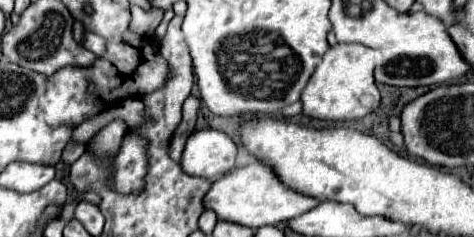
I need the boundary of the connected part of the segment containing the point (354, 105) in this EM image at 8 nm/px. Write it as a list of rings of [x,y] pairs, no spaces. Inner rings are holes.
[[[341,44],[329,48],[323,54],[319,66],[315,68],[313,76],[309,78],[301,102],[303,112],[313,118],[321,120],[357,120],[365,114],[373,112],[379,106],[379,90],[373,80],[375,68],[375,50],[363,44]]]

